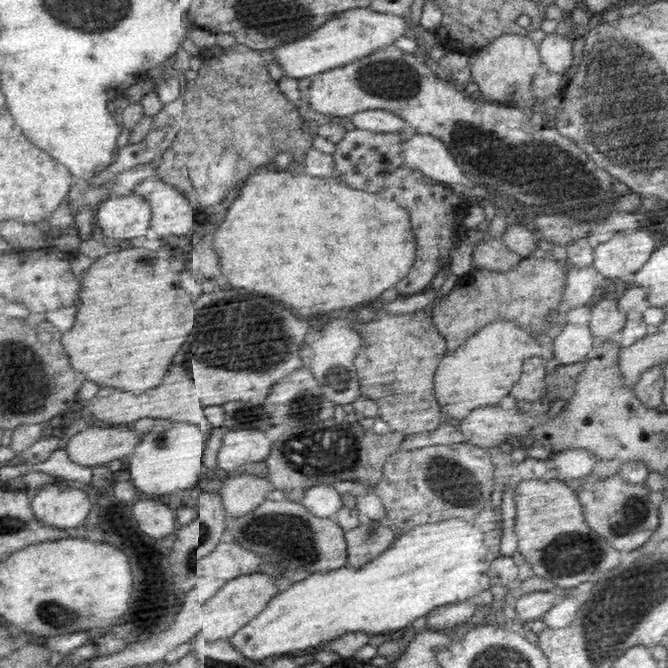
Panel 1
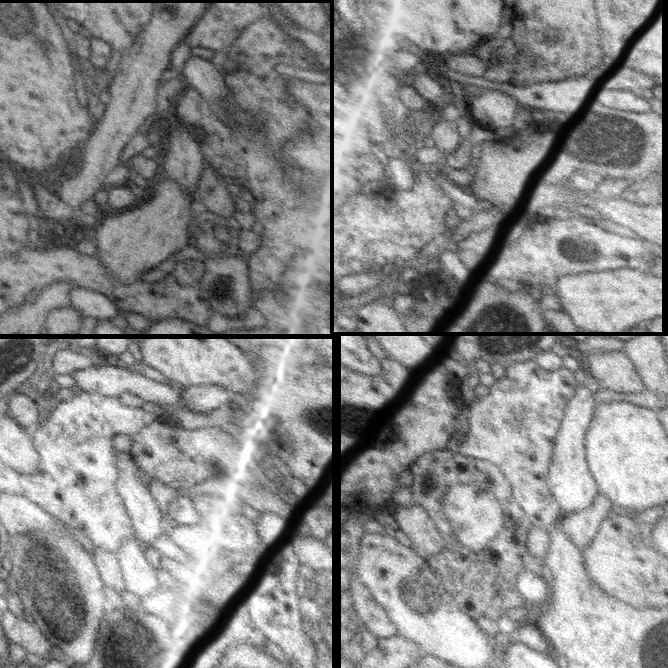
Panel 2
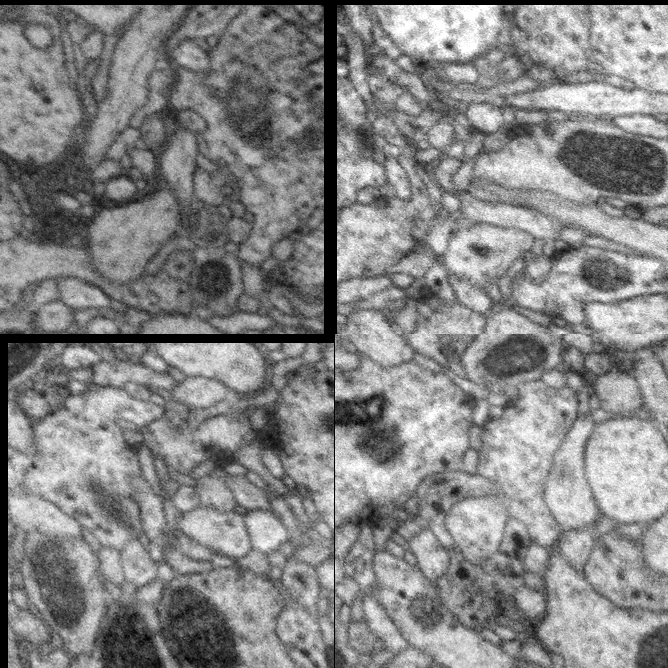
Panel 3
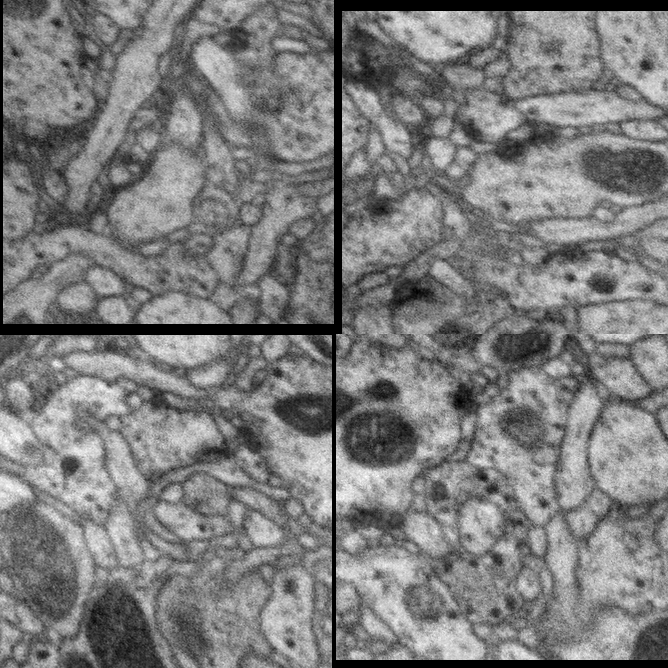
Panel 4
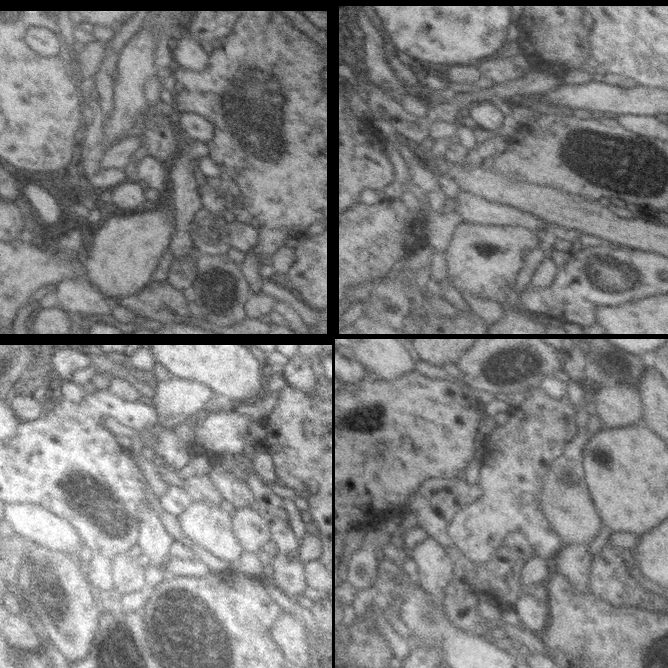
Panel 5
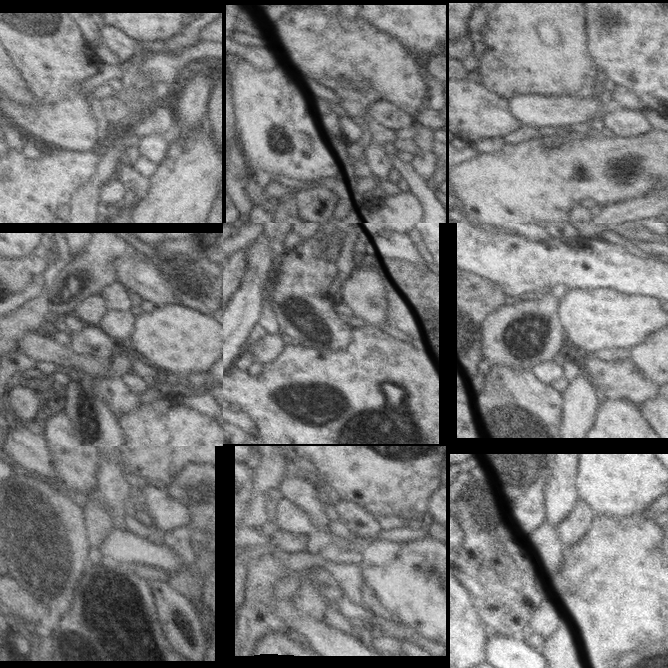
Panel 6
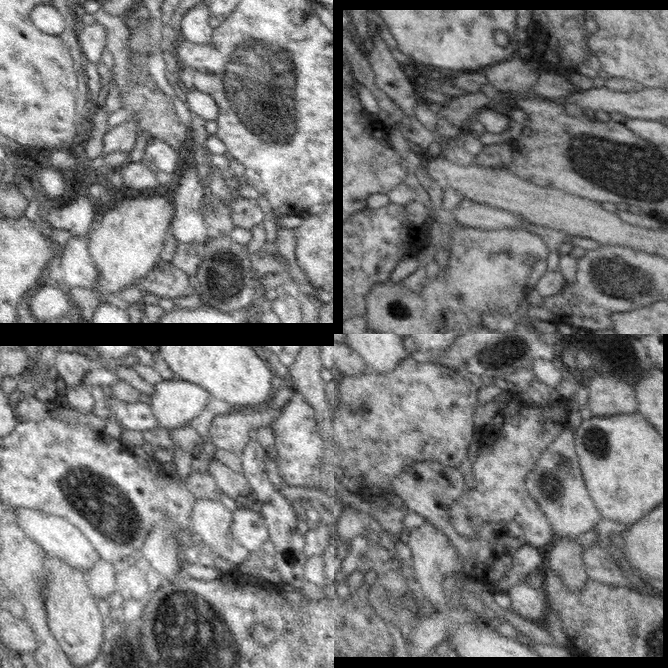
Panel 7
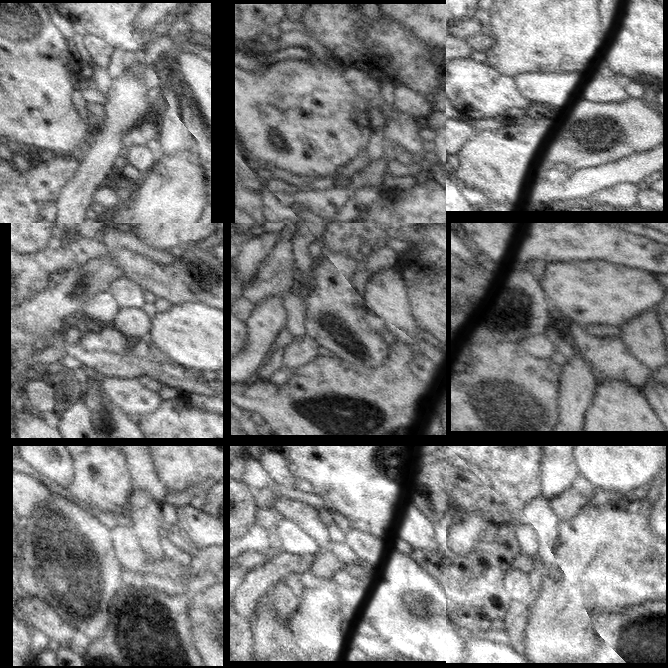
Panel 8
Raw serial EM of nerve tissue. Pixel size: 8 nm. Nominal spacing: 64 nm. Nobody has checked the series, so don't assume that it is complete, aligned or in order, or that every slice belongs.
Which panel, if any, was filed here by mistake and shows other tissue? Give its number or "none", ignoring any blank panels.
1

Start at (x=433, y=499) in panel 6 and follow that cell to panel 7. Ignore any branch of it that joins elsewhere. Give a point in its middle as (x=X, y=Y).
(x=431, y=557)

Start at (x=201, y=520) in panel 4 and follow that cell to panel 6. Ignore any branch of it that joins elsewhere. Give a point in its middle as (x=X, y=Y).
(x=168, y=514)

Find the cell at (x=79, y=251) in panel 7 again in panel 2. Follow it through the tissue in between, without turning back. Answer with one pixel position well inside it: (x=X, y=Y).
(x=88, y=303)

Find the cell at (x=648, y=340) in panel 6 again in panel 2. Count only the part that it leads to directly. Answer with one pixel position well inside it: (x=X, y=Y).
(x=645, y=352)

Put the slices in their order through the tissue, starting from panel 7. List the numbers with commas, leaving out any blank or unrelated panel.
7, 5, 3, 2, 4, 8, 6

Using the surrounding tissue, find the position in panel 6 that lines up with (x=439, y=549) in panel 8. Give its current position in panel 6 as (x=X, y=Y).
(x=468, y=554)

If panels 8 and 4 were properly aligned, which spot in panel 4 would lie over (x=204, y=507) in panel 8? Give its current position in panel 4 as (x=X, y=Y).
(x=176, y=500)

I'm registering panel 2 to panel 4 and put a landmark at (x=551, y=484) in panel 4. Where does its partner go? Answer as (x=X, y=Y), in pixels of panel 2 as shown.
(x=549, y=478)

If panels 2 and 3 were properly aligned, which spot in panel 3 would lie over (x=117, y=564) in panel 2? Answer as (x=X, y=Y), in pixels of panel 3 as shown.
(x=118, y=552)

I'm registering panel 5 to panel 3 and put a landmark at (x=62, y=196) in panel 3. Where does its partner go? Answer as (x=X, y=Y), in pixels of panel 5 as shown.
(x=65, y=202)

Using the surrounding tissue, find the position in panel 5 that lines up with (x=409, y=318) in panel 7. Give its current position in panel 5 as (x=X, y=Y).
(x=405, y=313)

